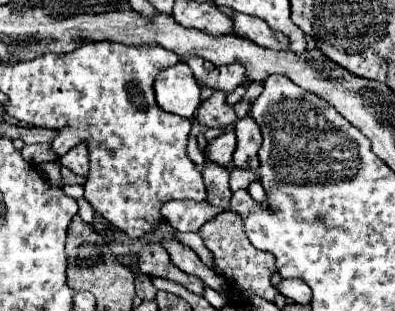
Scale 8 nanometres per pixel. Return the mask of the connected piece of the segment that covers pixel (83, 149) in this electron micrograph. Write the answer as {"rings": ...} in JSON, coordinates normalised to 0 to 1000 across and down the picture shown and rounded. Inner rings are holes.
{"rings":[[[205,457],[190,476],[180,476],[165,502],[149,508],[149,521],[159,534],[170,534],[175,547],[185,547],[200,566],[220,566],[225,559],[225,482],[220,463]]]}

